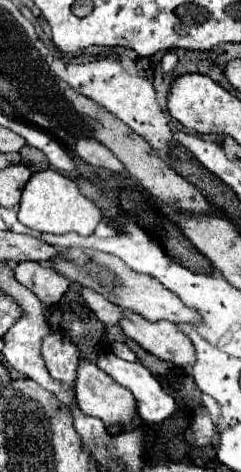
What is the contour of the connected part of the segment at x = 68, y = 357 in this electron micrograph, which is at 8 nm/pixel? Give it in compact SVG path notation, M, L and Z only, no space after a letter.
M55 330L51 336L47 336L43 340L41 352L43 352L43 360L45 360L51 376L55 376L55 380L61 380L63 384L67 384L73 390L75 368L79 362L79 352L77 352L75 344L71 344L65 338L65 334Z

